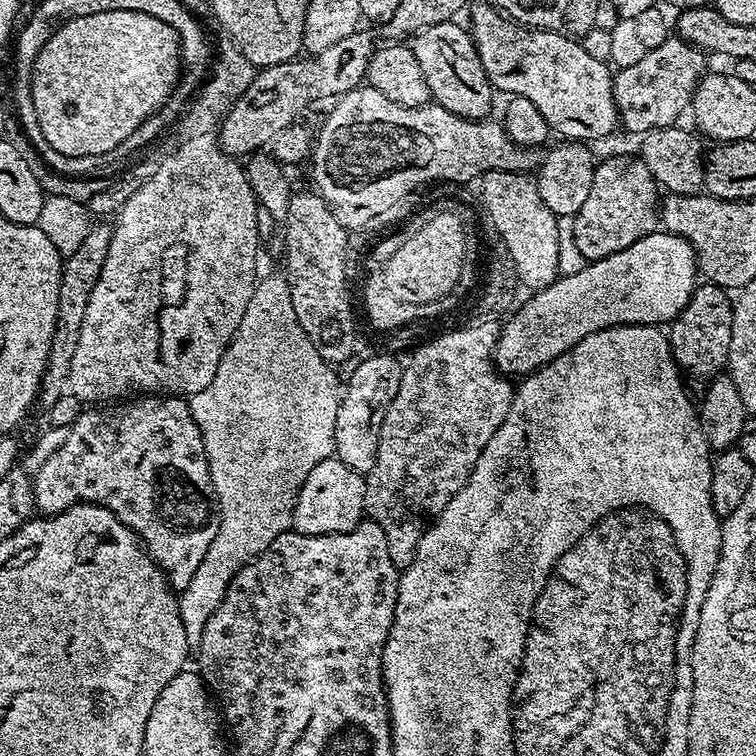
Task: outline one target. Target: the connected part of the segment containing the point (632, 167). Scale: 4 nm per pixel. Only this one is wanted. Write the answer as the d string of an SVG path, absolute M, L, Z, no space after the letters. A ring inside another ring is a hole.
M612 156L593 167L590 192L574 218L574 242L578 242L585 261L601 260L618 250L626 250L638 238L661 227L662 196L656 179L646 170L643 160L632 156Z

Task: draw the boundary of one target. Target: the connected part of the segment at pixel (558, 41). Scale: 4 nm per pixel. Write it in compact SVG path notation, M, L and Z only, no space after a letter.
M488 2L473 6L470 35L493 89L534 102L542 118L546 118L549 129L560 135L557 137L593 142L617 128L616 103L612 97L613 73L608 72L609 65L605 61L590 58L579 39L560 30L525 28Z

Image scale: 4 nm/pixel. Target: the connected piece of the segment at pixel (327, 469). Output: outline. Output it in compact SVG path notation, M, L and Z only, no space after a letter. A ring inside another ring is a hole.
M329 458L318 462L306 482L302 482L292 511L292 528L307 536L325 536L354 530L365 519L364 482L361 473L350 470L340 460Z

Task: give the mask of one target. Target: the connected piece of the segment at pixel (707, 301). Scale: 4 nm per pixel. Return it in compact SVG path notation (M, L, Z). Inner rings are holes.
M711 282L701 283L692 292L687 306L669 325L672 356L690 380L709 382L727 367L730 337L733 334L733 301L728 296L727 289Z

